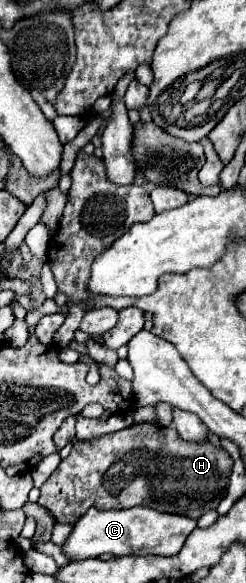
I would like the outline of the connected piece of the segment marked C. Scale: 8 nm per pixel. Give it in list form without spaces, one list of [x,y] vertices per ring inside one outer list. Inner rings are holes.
[[[135,506],[127,510],[97,510],[89,508],[75,524],[69,534],[69,538],[63,542],[61,550],[71,560],[87,560],[87,558],[99,558],[103,554],[111,556],[173,556],[181,550],[183,542],[195,530],[197,522],[179,516],[179,514],[165,514],[157,512],[147,506]]]

